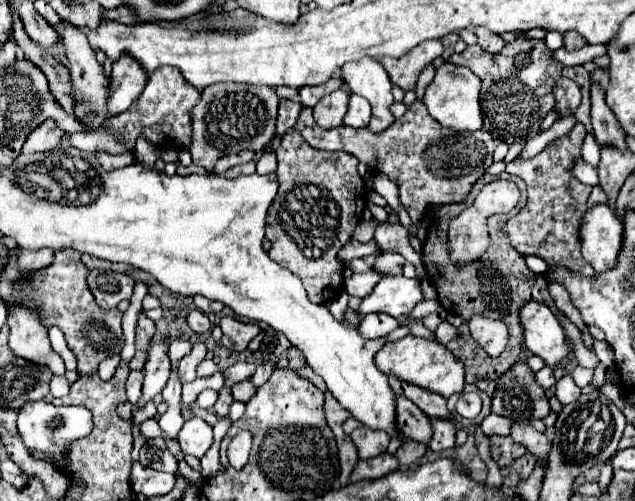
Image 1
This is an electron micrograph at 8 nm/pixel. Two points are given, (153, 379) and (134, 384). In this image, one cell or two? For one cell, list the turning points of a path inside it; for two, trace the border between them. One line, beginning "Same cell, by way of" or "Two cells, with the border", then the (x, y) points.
Two cells, with the border (133, 404), (136, 404), (138, 402), (138, 399), (140, 399), (141, 397), (141, 390), (144, 378), (143, 370)

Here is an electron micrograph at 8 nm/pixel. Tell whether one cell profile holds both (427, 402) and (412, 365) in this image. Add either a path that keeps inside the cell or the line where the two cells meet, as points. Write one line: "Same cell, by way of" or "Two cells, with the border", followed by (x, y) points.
Two cells, with the border (389, 376), (394, 376), (397, 377), (397, 380), (416, 385), (417, 388), (437, 393), (445, 397), (446, 400)

